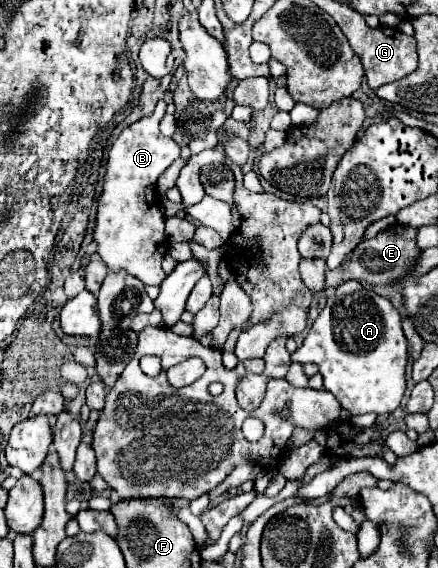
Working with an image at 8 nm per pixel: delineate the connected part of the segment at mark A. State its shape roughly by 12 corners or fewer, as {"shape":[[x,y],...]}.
{"shape":[[344,281],[292,361],[350,415],[392,413],[408,343],[394,305]]}

